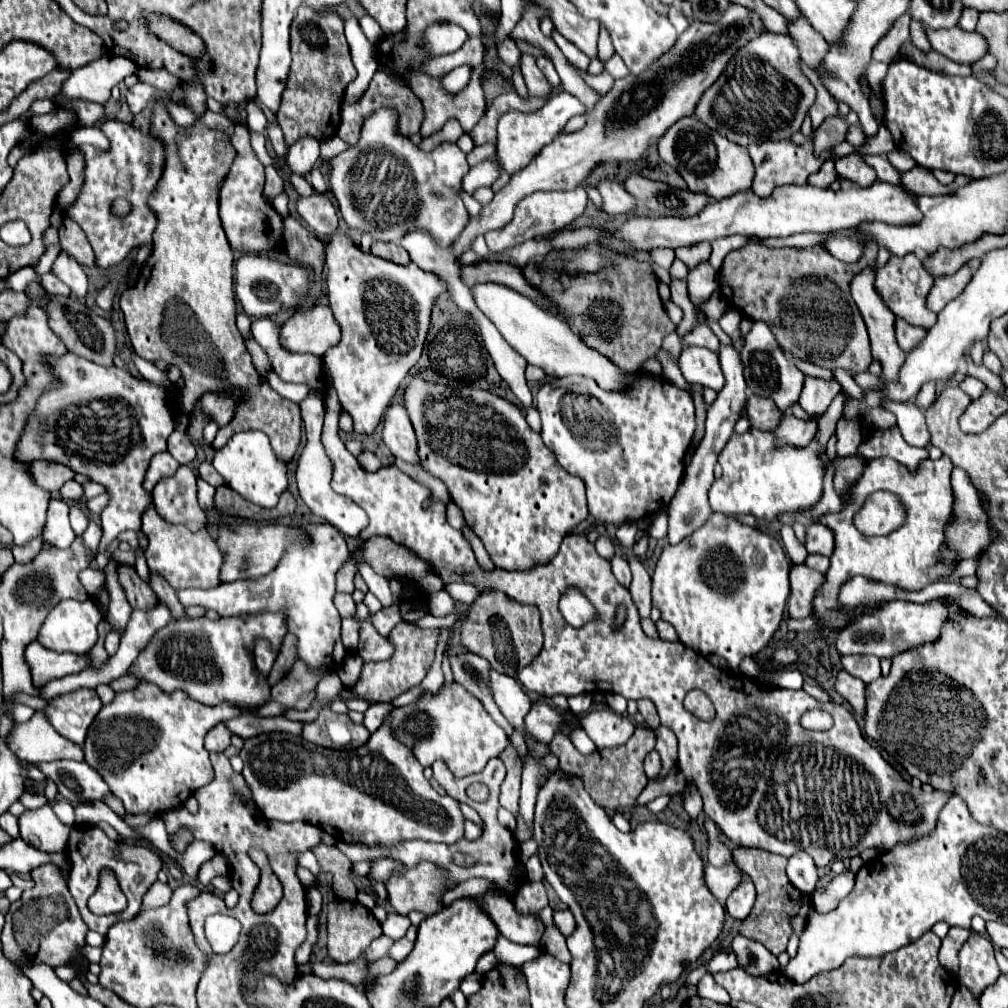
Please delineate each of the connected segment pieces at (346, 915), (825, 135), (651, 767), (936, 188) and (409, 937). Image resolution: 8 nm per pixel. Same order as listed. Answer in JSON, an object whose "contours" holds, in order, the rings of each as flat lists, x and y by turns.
{"contours":[[[335,900,327,904,327,910,327,950,339,964,359,958,365,952,367,942,383,934,375,916,359,902]],[[837,116,827,118,827,120,815,130,815,142,813,142,815,154,823,152,825,148,833,148,833,146,845,142,845,126,847,126,847,122,841,120,841,118,837,118]],[[653,750,647,758,645,758,645,764,643,764,643,768,645,768,645,774,647,774,647,778,655,778,657,774,659,774,659,770,661,770,661,758,659,758,659,754]],[[915,166,913,170,901,174,901,186,911,192,911,194,941,194,941,192,949,192,953,188,959,188,963,184,969,184,971,180,965,176,959,176,951,186,943,186,935,180,935,176,931,174,931,170,925,170,921,166]],[[409,926,407,934,401,938,401,940,395,940,393,946,389,948,389,958,395,960,395,962,401,962,413,948,413,940,417,936,417,926]]]}

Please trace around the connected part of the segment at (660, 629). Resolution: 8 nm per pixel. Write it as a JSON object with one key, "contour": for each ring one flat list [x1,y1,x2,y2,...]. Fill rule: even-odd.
{"contour":[[657,620,657,634,659,634,659,638,661,640,677,640,677,634,675,634,675,628,669,624,669,622,665,622,665,620]]}

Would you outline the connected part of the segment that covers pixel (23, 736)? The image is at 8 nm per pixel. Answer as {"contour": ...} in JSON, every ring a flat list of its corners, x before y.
{"contour":[[37,712,29,722,17,724,13,730,13,752,25,762,41,764,51,760,83,760,83,750,77,744,57,736,53,726,45,720,43,712]]}

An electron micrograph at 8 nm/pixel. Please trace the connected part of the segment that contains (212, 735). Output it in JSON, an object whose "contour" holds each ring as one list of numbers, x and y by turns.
{"contour":[[217,724,207,736,205,736,205,748,209,752,223,752,231,744,231,732,227,732,225,724]]}

